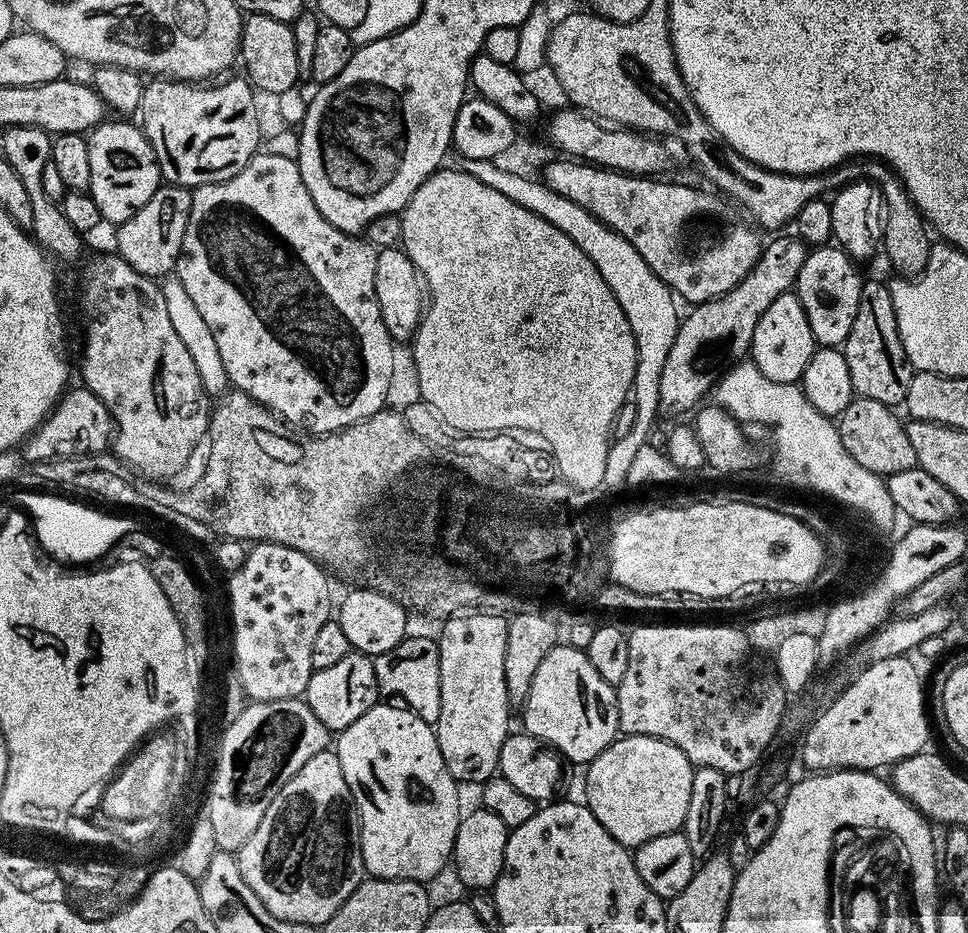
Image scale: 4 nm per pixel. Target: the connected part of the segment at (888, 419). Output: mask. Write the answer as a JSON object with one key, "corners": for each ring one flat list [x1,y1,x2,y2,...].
{"corners":[[856,396,846,410,842,410,836,424,842,446,846,446,846,454,850,454,862,470,870,470,885,478,917,467,914,446,910,446,910,438,906,438,905,421,899,420,892,412,895,411,889,405,874,402,874,398]]}

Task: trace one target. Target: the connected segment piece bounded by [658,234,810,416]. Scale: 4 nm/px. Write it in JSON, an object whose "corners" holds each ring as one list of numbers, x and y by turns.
{"corners":[[792,234,780,236,769,244,767,241,760,253,760,261,746,278,742,278,742,282,738,282,738,286,734,286,734,290,715,296,705,304,695,305,692,313,681,319,674,346,670,346,666,354,666,366,662,366,662,378,658,382,661,413,669,412,672,416,679,412,691,413,701,403,699,400,713,389,718,376,716,363,721,360,724,366,732,366,749,355,758,318,766,314,766,306,770,306,774,298,795,285,798,270,802,270,802,262,806,262,809,251,809,245]]}

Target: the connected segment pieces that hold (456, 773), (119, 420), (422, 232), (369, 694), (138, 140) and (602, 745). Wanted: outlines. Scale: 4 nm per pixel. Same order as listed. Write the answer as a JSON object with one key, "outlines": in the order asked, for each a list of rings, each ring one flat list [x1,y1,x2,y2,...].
{"outlines":[[[471,615,454,616,443,621,439,625,440,636,438,643,440,646,440,681,442,682,442,710,438,714,438,722,435,724,436,737,438,738,438,750,442,750,442,762,446,762,446,770,461,785,473,784,479,786,485,784,491,776,498,772,498,754,502,750,502,742,510,735,508,728,508,695,506,694,506,670,502,670,502,658,506,658,506,630,508,629,508,620,505,617,495,617,493,615]],[[119,254,112,256,96,256,84,268,84,281,80,284,80,308,86,315,92,316,92,321,88,324,88,329,84,332,84,357,80,360,80,376,83,387,88,388,97,398,108,407,108,412,112,416,112,422,118,435,114,440,114,452,120,460,130,469,137,468,138,471,152,482,164,482,167,476,172,476,175,472,180,472,184,468,184,463,192,456,192,451,196,448,196,443,203,441,208,432,208,422,210,415,210,395,203,388,202,378,199,377,198,369,194,364,190,351,185,343,178,336,174,325,170,322,169,311,166,310,166,301,161,292,161,285,151,276,138,274,128,265]],[[441,167,410,198,404,207,400,220,400,236,402,247,410,258,426,285,426,307,423,309,420,322,410,341,412,347,412,364,416,367,416,384,420,387,419,399,425,400,441,418,449,429,457,428,460,434,504,434,508,428,517,428,520,432,533,432,548,443,552,451,552,460,560,471,565,485,578,488,582,492,592,492,604,484,606,474,606,458,608,446,613,439,613,424,620,407,629,399,634,374,636,373,636,343,630,330,630,322,626,322,626,314,622,314,622,306,618,306,618,298,606,286,602,274,578,250,578,246,558,226,546,222,538,214,526,210,526,206,518,206,518,202,510,202,506,194,486,186,486,182,478,182,466,170,460,172,456,168]],[[353,650,348,652,346,658,340,659,334,666,326,666,326,670,313,671,302,699,308,703,310,710,314,710,318,722,322,722,322,726,326,726,329,733,345,732,351,724,358,722,358,718,362,718,362,714,366,714,366,710,370,710,381,699,382,693,378,686,378,678,374,674,372,661,373,657,364,656,361,652]],[[120,118,112,119,116,120,109,119,97,124,87,137,90,146,88,192,98,206,102,220,112,223,112,226,119,226,134,218,134,214,138,214,138,210,142,210,142,206,154,198,154,194,162,187,162,177,154,150,144,136,143,127,135,123,123,124]],[[571,643,557,644,542,658,534,673,534,682,530,682,530,694,524,699,522,711,524,711,523,731,528,735,538,738,543,744,548,744,556,749,565,761,573,760,576,764,587,766,593,758,602,754,617,739,620,732,618,722,618,706,616,705,616,689,608,684,594,666,590,666,590,658,583,647,574,648]]]}

